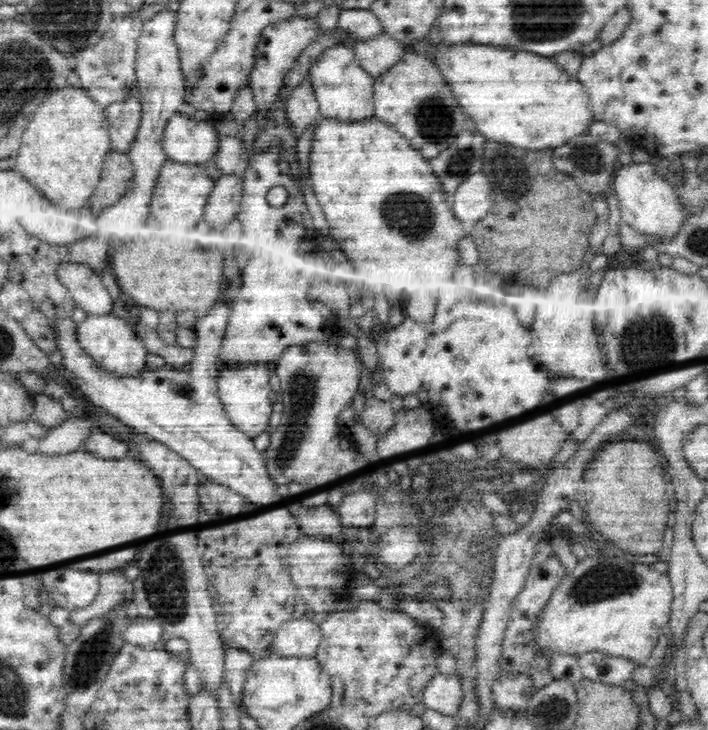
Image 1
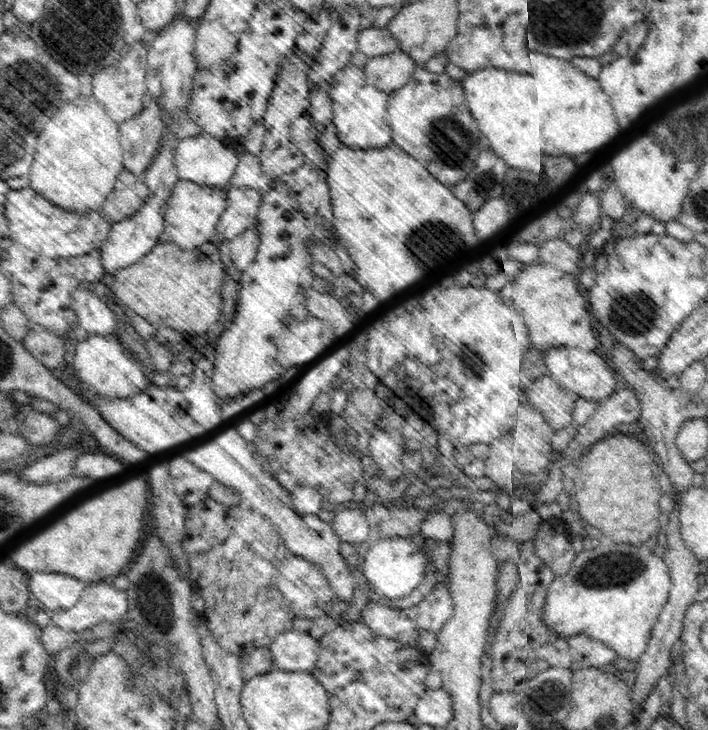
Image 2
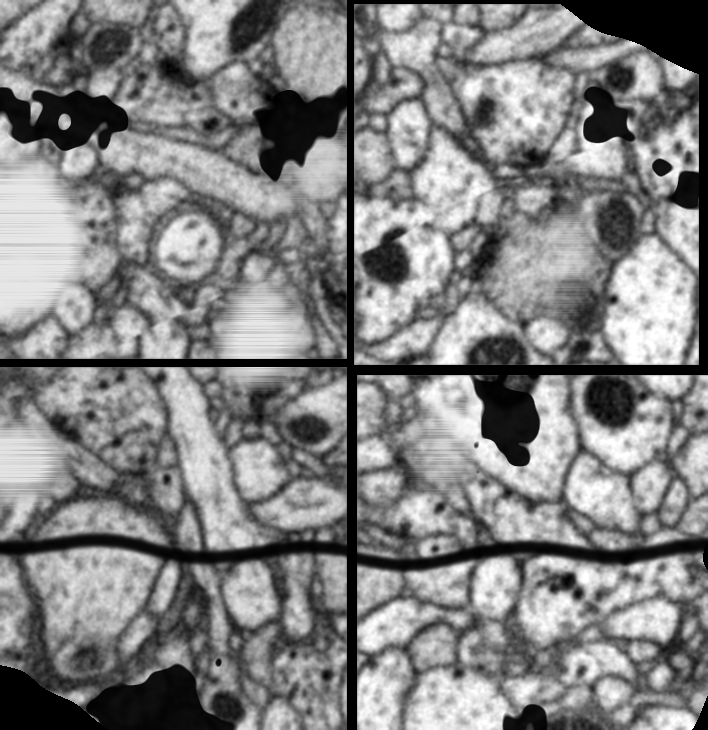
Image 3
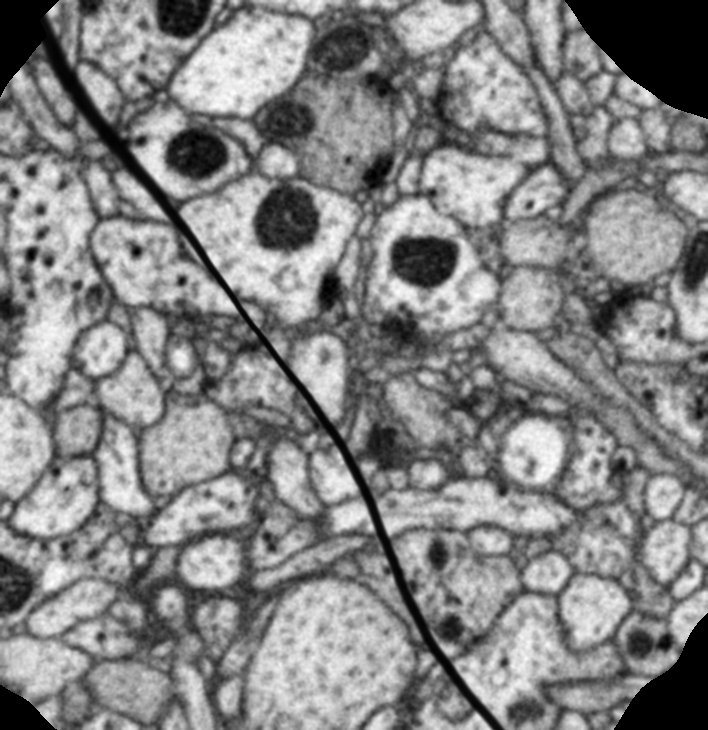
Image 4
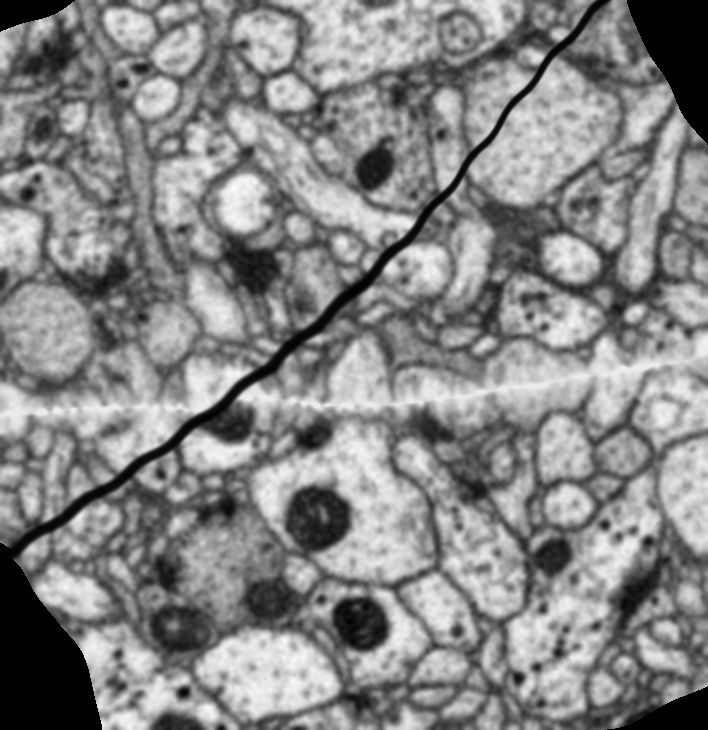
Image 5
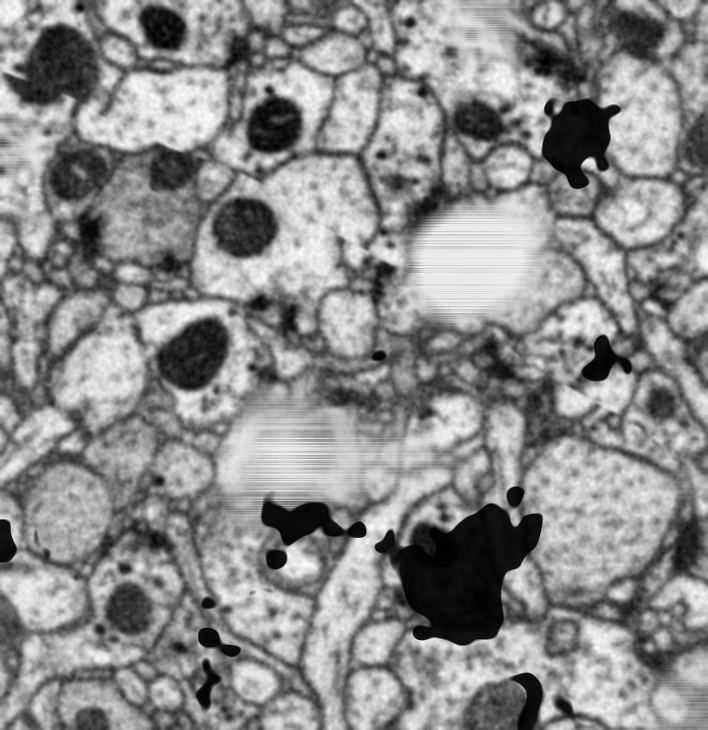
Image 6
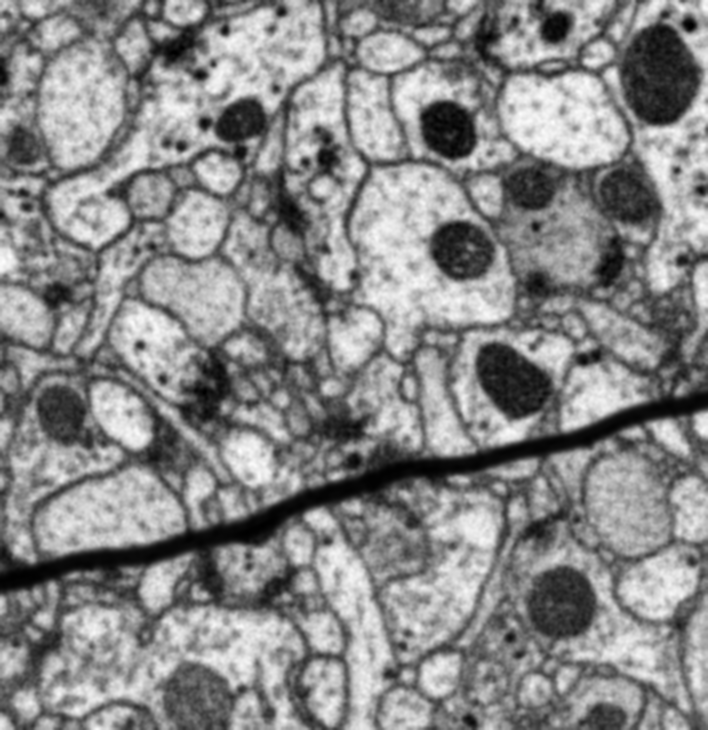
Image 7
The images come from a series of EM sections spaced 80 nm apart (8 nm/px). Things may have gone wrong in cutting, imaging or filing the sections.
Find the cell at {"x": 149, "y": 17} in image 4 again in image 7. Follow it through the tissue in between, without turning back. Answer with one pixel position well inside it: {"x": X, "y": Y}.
{"x": 551, "y": 6}

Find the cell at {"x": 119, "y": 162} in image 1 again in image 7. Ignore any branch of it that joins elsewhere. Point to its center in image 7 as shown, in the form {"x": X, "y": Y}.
{"x": 150, "y": 195}

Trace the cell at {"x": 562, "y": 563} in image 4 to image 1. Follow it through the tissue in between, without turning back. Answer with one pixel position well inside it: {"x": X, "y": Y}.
{"x": 302, "y": 638}

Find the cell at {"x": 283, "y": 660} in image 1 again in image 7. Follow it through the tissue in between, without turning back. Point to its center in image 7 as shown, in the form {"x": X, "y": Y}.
{"x": 323, "y": 688}

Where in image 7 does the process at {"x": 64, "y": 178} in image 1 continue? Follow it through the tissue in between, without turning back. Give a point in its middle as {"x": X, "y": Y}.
{"x": 82, "y": 98}

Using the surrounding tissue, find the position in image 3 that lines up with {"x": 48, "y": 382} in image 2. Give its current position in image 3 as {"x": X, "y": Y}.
{"x": 225, "y": 649}

